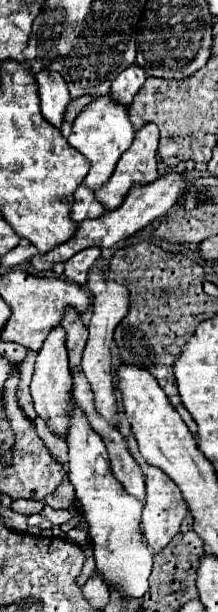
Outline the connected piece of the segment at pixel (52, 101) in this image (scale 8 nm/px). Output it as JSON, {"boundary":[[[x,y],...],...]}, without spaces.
{"boundary":[[[43,70],[35,76],[39,84],[39,96],[41,96],[41,112],[43,116],[57,128],[63,124],[63,116],[67,112],[67,106],[71,102],[67,82],[51,70]]]}

